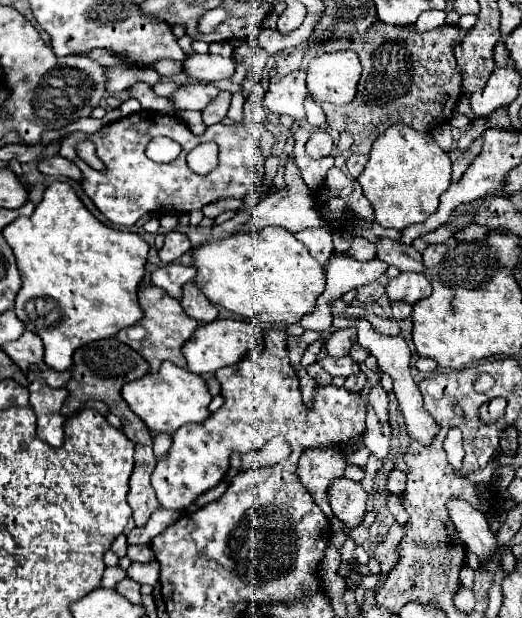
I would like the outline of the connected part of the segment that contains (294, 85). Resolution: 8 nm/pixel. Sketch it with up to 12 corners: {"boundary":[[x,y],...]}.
{"boundary":[[305,71],[273,77],[263,103],[275,115],[305,119]]}

